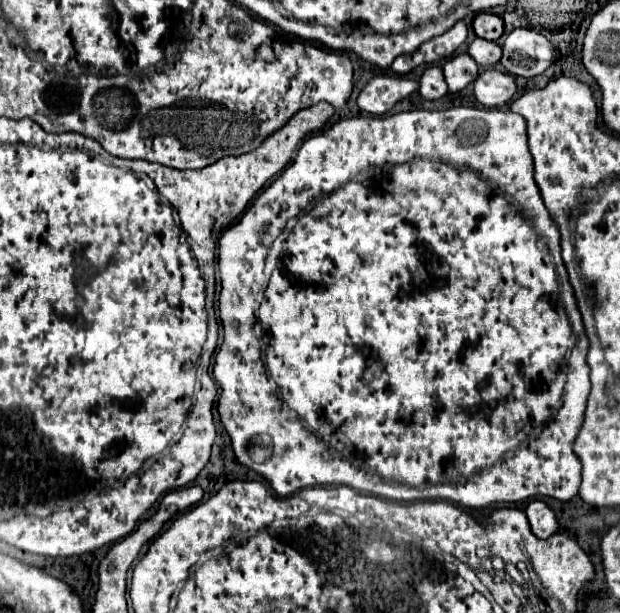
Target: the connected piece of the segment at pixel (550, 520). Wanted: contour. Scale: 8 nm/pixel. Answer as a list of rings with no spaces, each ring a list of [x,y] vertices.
[[[532,500],[526,506],[526,516],[528,516],[532,532],[538,538],[548,538],[550,534],[554,534],[558,530],[558,520],[556,520],[554,512],[542,500]]]

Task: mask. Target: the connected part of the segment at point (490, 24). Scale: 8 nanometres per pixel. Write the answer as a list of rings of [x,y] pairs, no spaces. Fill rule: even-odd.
[[[488,12],[478,14],[472,26],[474,26],[476,36],[486,38],[486,40],[498,40],[504,32],[504,20],[498,14],[488,14]]]

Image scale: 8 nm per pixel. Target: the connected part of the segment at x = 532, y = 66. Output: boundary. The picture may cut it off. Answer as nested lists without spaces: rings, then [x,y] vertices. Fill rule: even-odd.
[[[516,28],[502,46],[502,64],[512,76],[538,76],[554,62],[552,42],[530,28]]]

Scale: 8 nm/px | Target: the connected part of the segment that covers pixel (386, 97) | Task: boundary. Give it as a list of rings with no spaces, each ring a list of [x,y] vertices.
[[[374,76],[358,96],[358,106],[364,112],[382,116],[386,114],[396,102],[408,98],[412,92],[418,90],[416,80],[396,78],[396,76]]]

